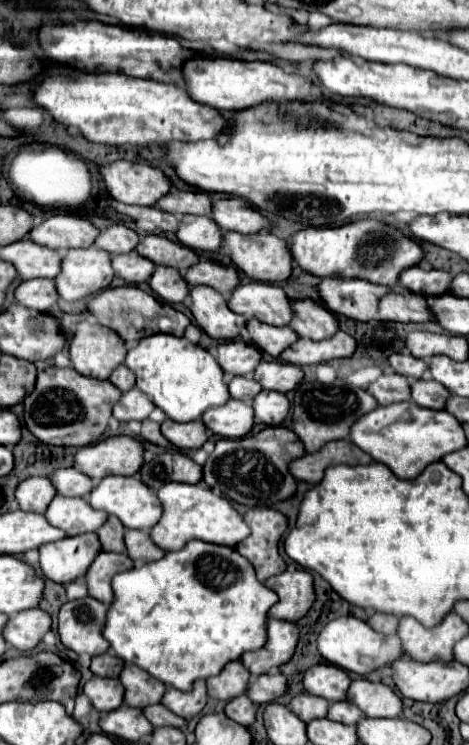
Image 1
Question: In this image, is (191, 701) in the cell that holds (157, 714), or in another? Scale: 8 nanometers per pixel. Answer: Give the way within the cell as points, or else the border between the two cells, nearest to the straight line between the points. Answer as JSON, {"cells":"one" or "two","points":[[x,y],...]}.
{"cells":"two","points":[[160,702],[169,711],[186,719],[188,722]]}

